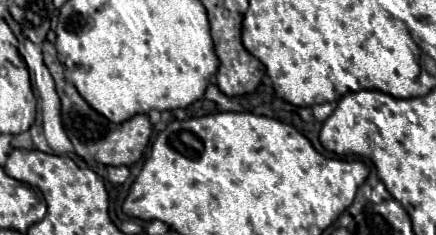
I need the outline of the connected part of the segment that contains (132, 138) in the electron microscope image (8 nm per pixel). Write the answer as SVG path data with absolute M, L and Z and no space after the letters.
M44 42L42 44L42 54L44 54L44 64L48 66L54 82L56 82L56 92L60 96L60 118L62 118L62 126L70 138L70 142L74 144L74 150L80 158L92 158L98 164L108 164L108 166L132 166L136 160L140 160L140 156L144 154L148 142L150 142L150 134L152 134L152 124L148 120L146 114L138 114L134 118L130 118L128 122L122 124L112 124L110 120L106 120L102 114L98 114L80 94L78 90L66 82L64 78L64 68L58 60L56 48L52 42Z

